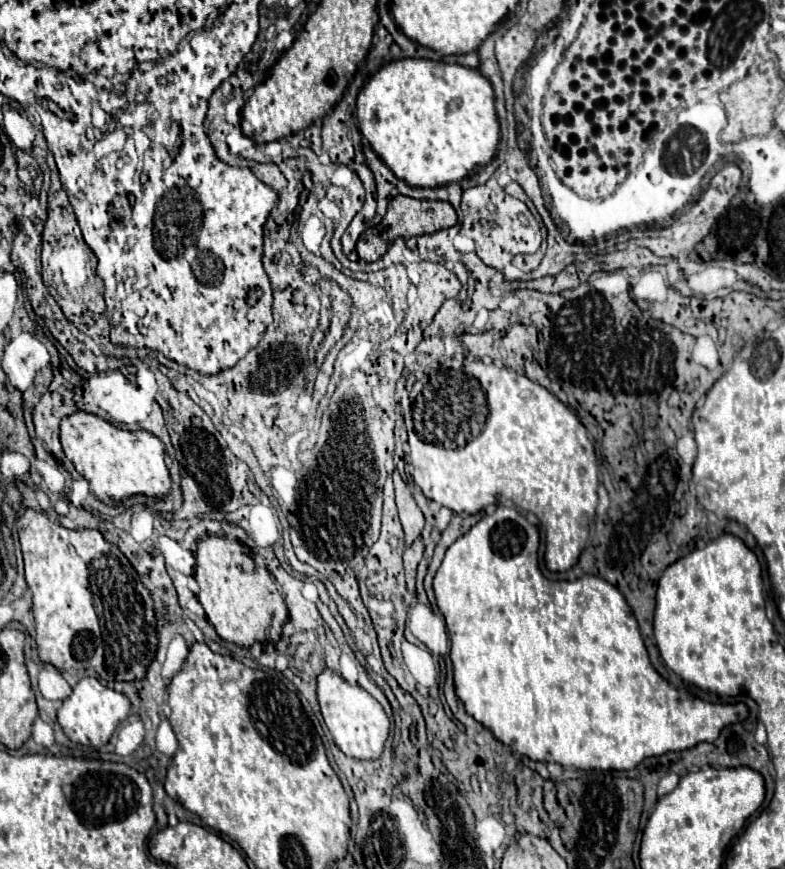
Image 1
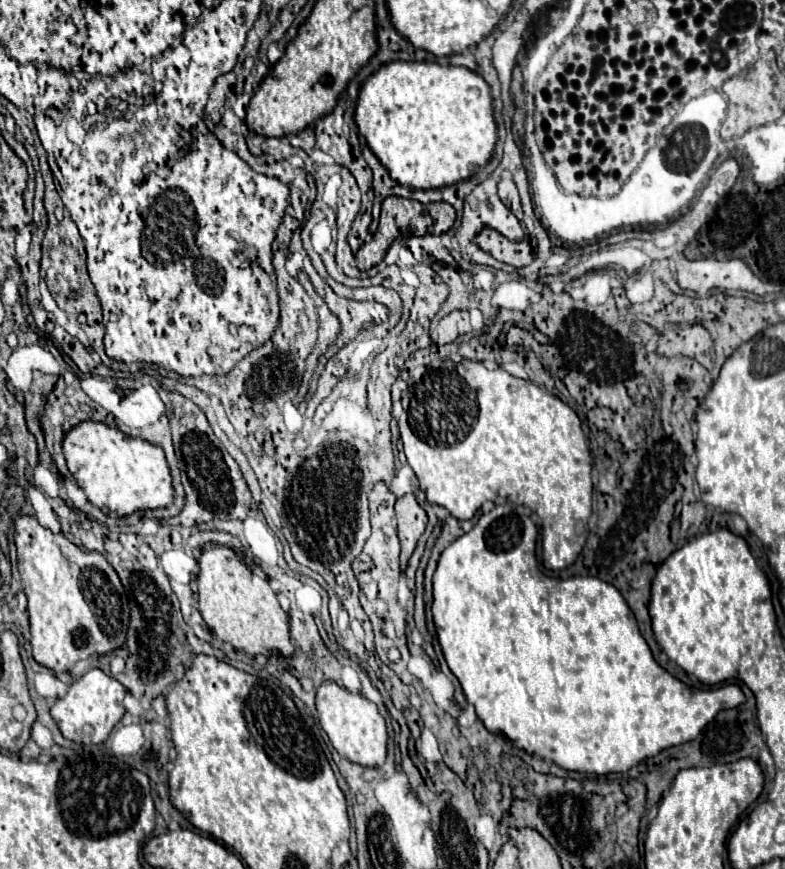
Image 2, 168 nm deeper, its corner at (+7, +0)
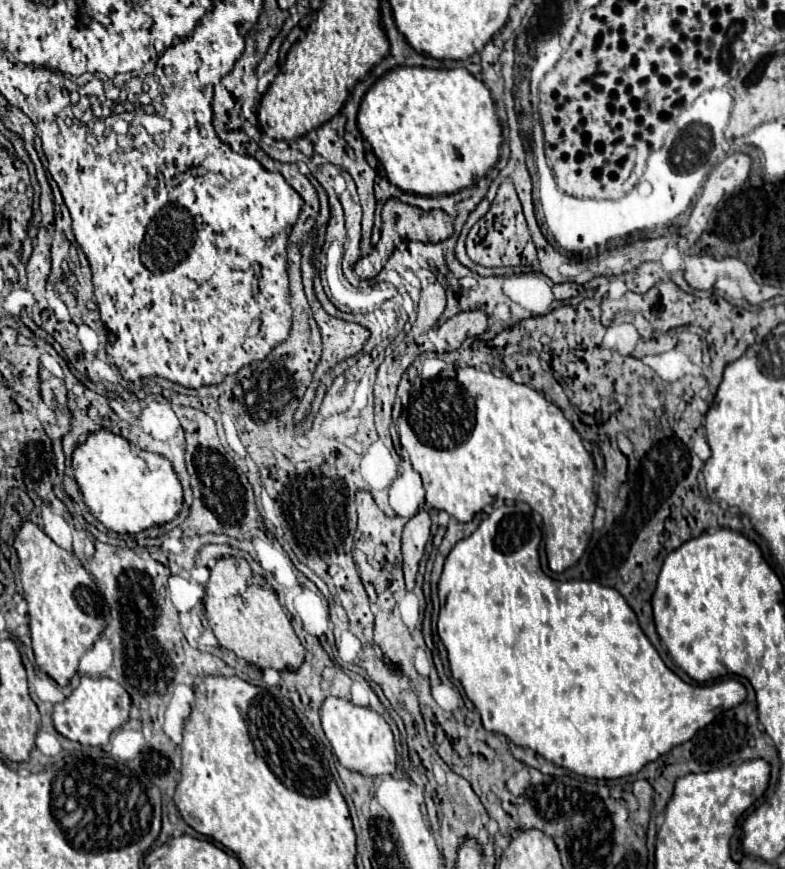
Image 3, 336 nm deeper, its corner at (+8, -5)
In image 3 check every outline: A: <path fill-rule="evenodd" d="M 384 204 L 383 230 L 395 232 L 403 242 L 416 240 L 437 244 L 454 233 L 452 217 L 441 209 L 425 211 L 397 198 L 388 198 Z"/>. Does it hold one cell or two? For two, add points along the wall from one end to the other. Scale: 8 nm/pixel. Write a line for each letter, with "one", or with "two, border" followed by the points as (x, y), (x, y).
A: one

